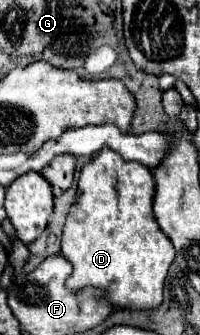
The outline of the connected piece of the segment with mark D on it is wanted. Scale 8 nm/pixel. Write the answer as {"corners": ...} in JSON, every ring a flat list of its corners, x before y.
{"corners":[[102,147,96,159,84,165,78,179,78,193,66,215,62,231,62,255,72,263,74,271,66,281,68,291,100,289,102,297,116,309,154,309,162,303,164,279,174,261,174,247,158,227,152,215,154,179,150,169,138,161,126,161,110,147]]}

